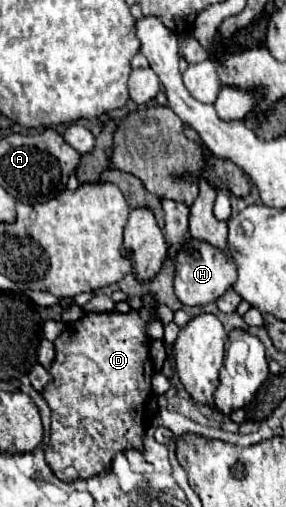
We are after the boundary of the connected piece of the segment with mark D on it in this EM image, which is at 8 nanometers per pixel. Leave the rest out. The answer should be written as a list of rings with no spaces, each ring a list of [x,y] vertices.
[[[147,295],[143,297],[145,307],[139,311],[131,311],[127,315],[119,313],[119,311],[109,311],[109,313],[85,313],[79,321],[69,323],[65,327],[65,331],[55,339],[55,359],[53,365],[49,367],[49,373],[53,375],[53,381],[41,391],[43,399],[47,401],[49,409],[51,409],[51,439],[49,439],[49,447],[45,449],[45,461],[51,467],[51,471],[55,473],[57,479],[65,481],[65,483],[73,483],[77,479],[89,479],[95,477],[103,471],[107,471],[111,467],[111,461],[117,453],[127,451],[127,449],[135,449],[135,451],[145,451],[143,447],[143,435],[145,435],[145,425],[143,425],[143,409],[145,409],[145,401],[149,397],[151,391],[151,377],[153,377],[153,365],[151,365],[151,357],[149,357],[149,339],[145,335],[145,321],[155,315],[153,309],[153,299]]]

